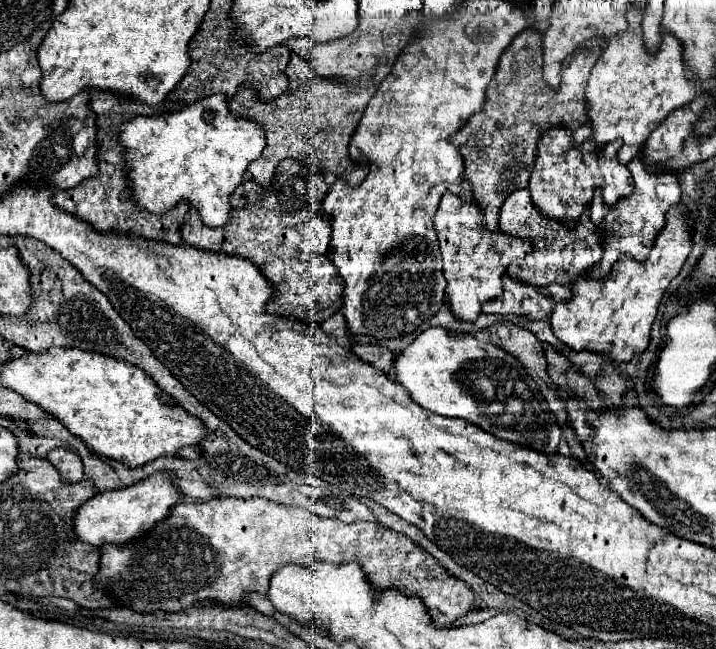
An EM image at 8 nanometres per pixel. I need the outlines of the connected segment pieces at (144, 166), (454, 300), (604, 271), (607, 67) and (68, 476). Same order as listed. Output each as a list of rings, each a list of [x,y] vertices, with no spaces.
[[[212,95],[186,105],[172,113],[136,117],[120,127],[120,145],[124,147],[124,169],[128,187],[132,189],[130,201],[154,215],[164,215],[178,203],[188,201],[198,209],[200,219],[206,227],[222,227],[230,217],[230,193],[242,183],[248,165],[260,157],[266,137],[264,129],[248,119],[238,119],[230,113],[228,103],[222,95]]]
[[[444,195],[438,215],[434,217],[434,229],[438,233],[438,241],[440,241],[440,253],[442,253],[442,273],[446,279],[446,303],[452,311],[452,315],[460,321],[468,321],[474,323],[478,319],[478,315],[482,313],[482,303],[496,299],[498,295],[502,295],[502,275],[506,273],[508,265],[520,257],[526,257],[532,247],[528,241],[524,239],[510,239],[508,235],[498,233],[490,233],[486,231],[482,225],[482,211],[476,203],[464,203],[458,195]]]
[[[636,157],[630,163],[630,171],[632,171],[632,177],[636,181],[636,189],[630,197],[620,199],[616,203],[616,207],[606,207],[602,203],[602,189],[594,191],[594,199],[590,205],[590,219],[592,219],[592,223],[596,223],[598,231],[602,229],[600,233],[602,233],[604,255],[602,255],[602,261],[598,263],[598,267],[590,269],[588,275],[592,279],[608,277],[614,263],[618,263],[618,259],[622,259],[622,257],[630,257],[638,263],[644,263],[652,245],[654,245],[656,235],[666,225],[668,209],[680,203],[680,185],[678,185],[678,175],[674,171],[650,173],[648,167],[640,161],[640,157]]]
[[[630,7],[630,27],[606,43],[586,85],[586,115],[592,127],[594,147],[600,153],[606,143],[622,139],[622,147],[618,149],[618,161],[622,165],[628,165],[640,153],[648,135],[668,117],[668,113],[688,105],[696,97],[694,81],[684,79],[686,65],[682,63],[682,47],[678,39],[670,33],[662,33],[660,51],[648,55],[642,41],[640,21],[640,11]]]
[[[58,447],[58,449],[50,451],[46,459],[58,469],[64,483],[78,483],[84,479],[82,461],[78,459],[78,455],[74,455],[74,451],[66,451],[66,449]]]

